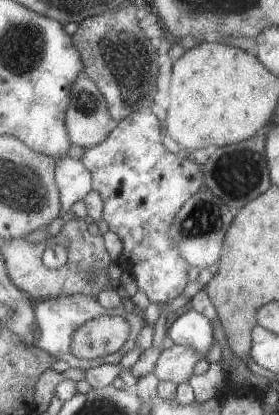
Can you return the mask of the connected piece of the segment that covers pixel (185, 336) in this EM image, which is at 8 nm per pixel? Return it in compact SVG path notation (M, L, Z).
M189 307L169 320L167 336L174 344L188 346L200 354L206 354L214 341L211 322Z

